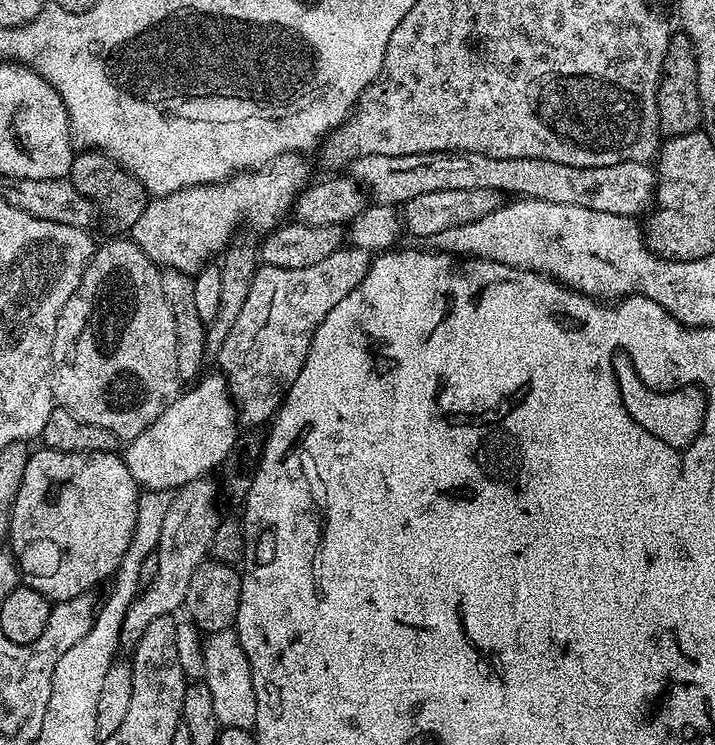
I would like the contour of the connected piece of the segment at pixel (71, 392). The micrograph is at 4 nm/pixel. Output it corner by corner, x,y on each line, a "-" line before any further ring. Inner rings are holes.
116,238
95,249
70,302
62,306
52,347
52,398
74,418
110,430
121,441
133,440
174,402
182,391
176,357
174,314
162,294
161,269
130,238

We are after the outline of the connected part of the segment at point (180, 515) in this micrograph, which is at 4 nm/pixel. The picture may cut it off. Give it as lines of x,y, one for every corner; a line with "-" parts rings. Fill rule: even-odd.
212,478
190,482
173,495
166,510
166,519
162,522
162,534
158,534
155,550
158,572
126,610
120,631
121,645
135,646
142,638
146,626
154,622
154,618
172,616
184,608
186,590
190,590
190,578
194,578
194,570
198,570
198,566
209,559
214,530
222,519
221,513
216,513
216,498
218,499
218,484

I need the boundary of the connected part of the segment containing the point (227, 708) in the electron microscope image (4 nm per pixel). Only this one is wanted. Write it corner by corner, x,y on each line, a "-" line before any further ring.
235,631
209,632
203,637
204,674
202,683
210,690
210,698
214,698
214,714
221,728
256,727
256,695
252,681
252,663
240,645

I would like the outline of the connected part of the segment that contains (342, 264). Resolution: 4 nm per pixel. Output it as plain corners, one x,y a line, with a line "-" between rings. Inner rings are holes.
341,246
334,254
330,254
330,258
322,258
322,262
314,262
314,266
302,266
302,270
286,270
278,266
260,266
256,269
256,277
250,286
250,294
246,294
246,303
242,305
242,314
238,314
238,318
234,322
234,326
230,330
230,334
226,334
226,342
222,342
222,350
218,354
220,360
219,371
224,377
224,381
228,383
228,395
232,397
232,402
236,406
236,415
239,423
244,424
248,430
256,430
259,424
267,425
272,417
276,415
276,410
283,400
285,392
294,382
294,378
298,378
298,374
304,365
304,359
308,353
308,347
312,344
312,335
315,334
316,328
322,322
322,318
326,318
326,314
330,310
334,310
334,306
338,306
338,302
342,302
342,298
346,298
346,294
350,294
350,290
354,290
354,286
358,286
358,282
362,282
362,278
368,272
370,263
369,253
364,252
360,248
351,246

